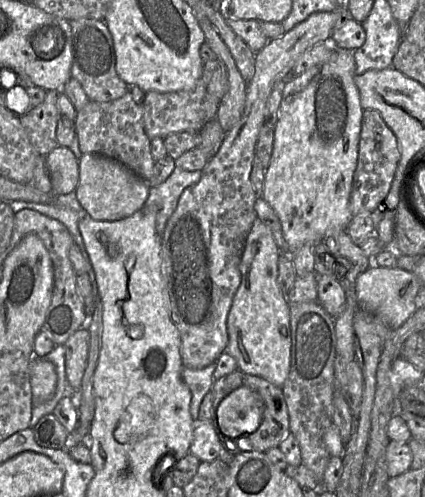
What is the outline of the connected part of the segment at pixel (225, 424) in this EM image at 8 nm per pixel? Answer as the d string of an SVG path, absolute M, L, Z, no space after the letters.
M246 386L230 392L219 404L216 416L220 431L234 439L253 433L262 421L264 401L261 395Z

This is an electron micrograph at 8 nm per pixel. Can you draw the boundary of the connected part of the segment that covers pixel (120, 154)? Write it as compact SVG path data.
M130 88L121 98L109 102L90 100L77 111L75 120L76 135L82 154L101 154L123 163L143 180L149 182L152 177L155 161L151 155L151 139L146 135L143 124L143 106L134 102Z

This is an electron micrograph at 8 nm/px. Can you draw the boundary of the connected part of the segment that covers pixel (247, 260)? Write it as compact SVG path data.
M256 217L247 236L241 256L239 265L241 282L234 295L227 316L228 343L224 352L235 358L238 370L260 376L282 388L290 371L291 331L289 303L286 296L281 292L277 282L279 256L280 250L269 228Z

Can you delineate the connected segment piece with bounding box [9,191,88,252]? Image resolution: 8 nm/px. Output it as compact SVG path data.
M75 191L64 195L53 194L53 199L49 203L34 203L21 200L14 200L9 203L15 213L23 209L32 209L60 221L66 226L74 242L83 252L85 244L79 230L79 222L88 214L78 202Z

